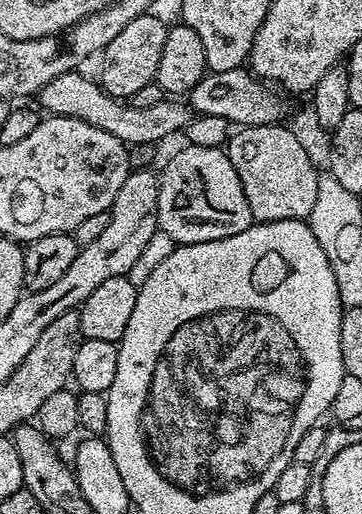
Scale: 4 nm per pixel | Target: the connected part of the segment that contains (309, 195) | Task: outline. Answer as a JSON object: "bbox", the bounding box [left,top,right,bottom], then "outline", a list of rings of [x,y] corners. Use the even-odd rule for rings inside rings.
{"bbox":[224,123,319,222],"outline":[[[282,123],[242,127],[224,148],[236,167],[241,196],[248,199],[255,222],[309,218],[315,206],[319,172],[299,140]]]}

